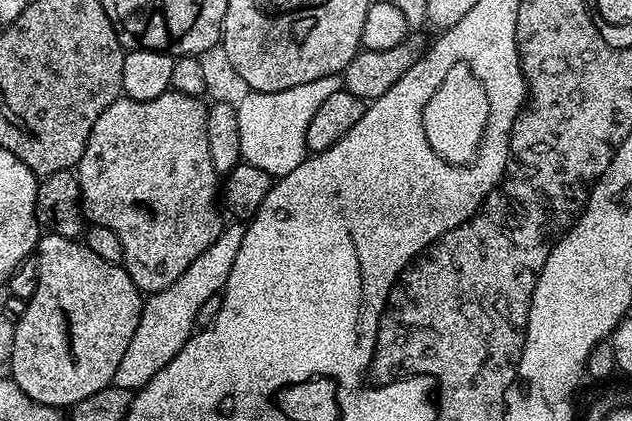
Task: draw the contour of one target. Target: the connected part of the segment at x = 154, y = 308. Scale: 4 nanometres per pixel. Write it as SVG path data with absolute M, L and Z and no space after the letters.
M223 225L220 236L216 236L216 240L208 244L208 248L204 248L204 252L200 252L200 256L196 256L196 260L192 260L188 268L184 268L184 276L180 276L180 280L168 284L168 288L157 290L143 301L140 324L136 324L136 333L132 335L132 344L128 344L127 350L124 351L124 357L120 360L120 368L116 368L113 385L131 392L138 391L144 384L148 384L148 380L152 380L152 376L156 376L156 372L160 372L167 366L172 356L180 352L180 348L184 348L184 344L195 333L197 313L203 307L204 302L226 289L228 272L232 272L232 264L236 264L236 252L240 252L240 244L244 244L244 232L246 231L245 225L234 225L238 226Z

